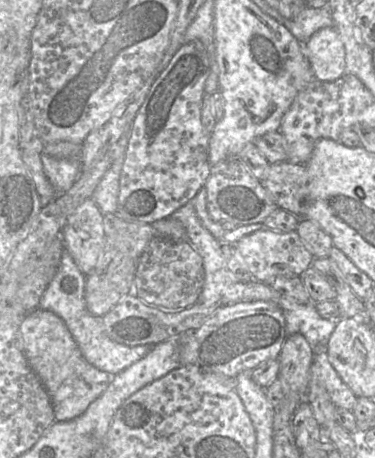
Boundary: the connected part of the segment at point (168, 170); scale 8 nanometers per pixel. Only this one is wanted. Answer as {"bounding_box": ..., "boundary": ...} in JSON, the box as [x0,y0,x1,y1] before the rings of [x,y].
{"bounding_box":[116,40,211,224],"boundary":[[[199,40],[181,44],[156,77],[130,131],[123,163],[116,214],[135,223],[153,224],[192,200],[211,173],[209,134],[201,121],[201,105],[210,58]]]}

